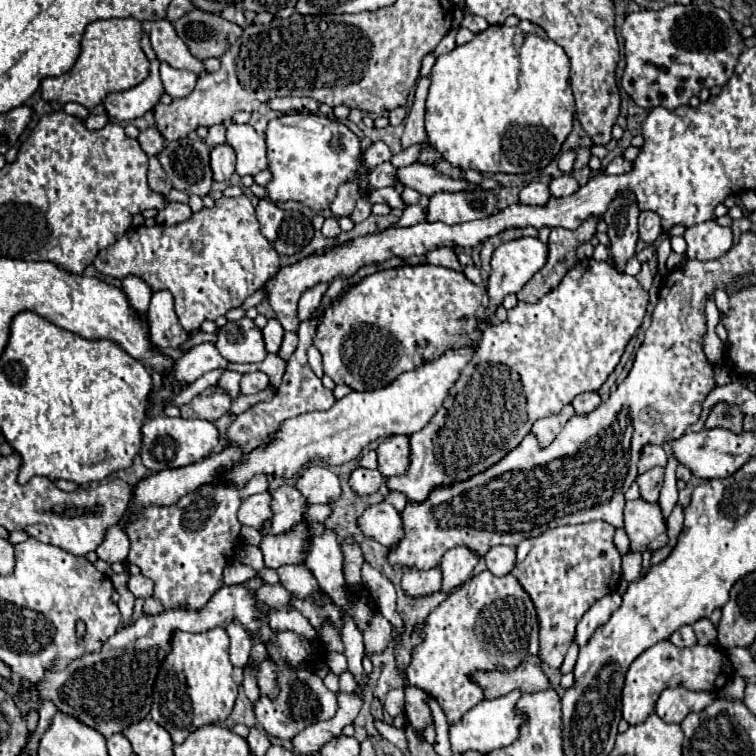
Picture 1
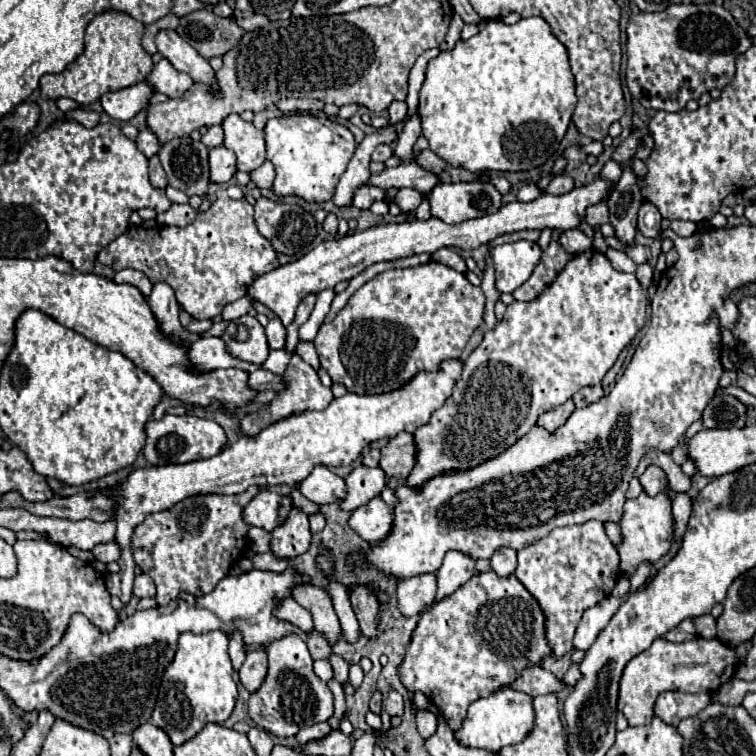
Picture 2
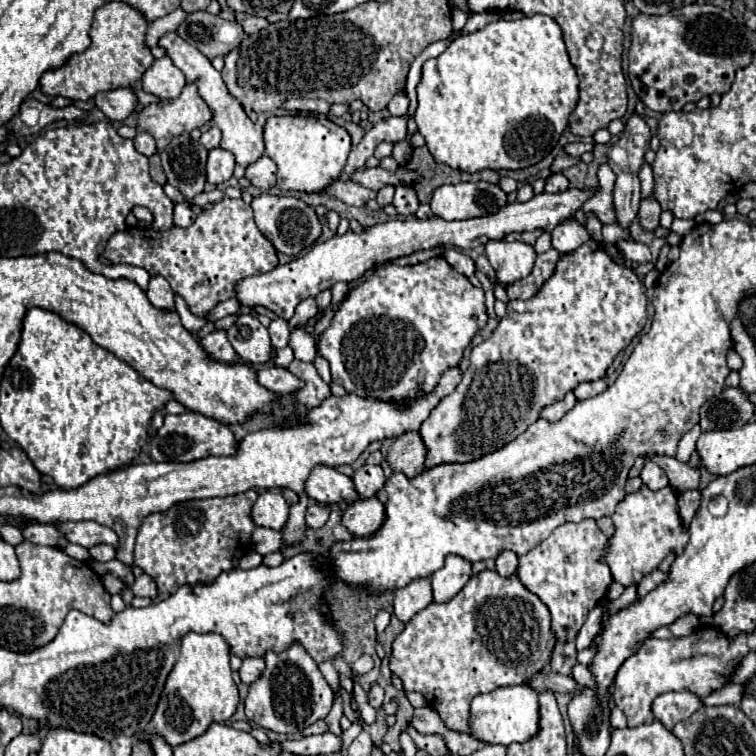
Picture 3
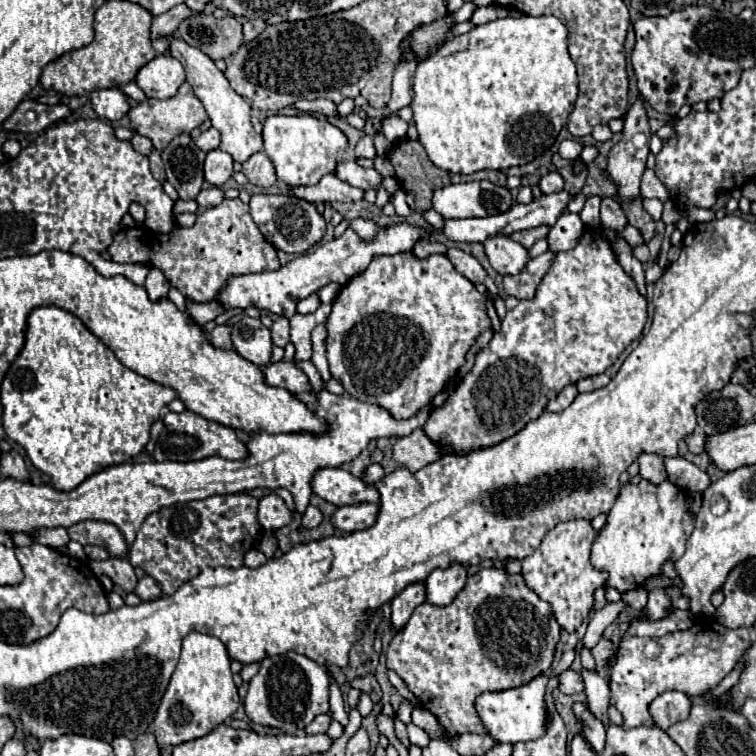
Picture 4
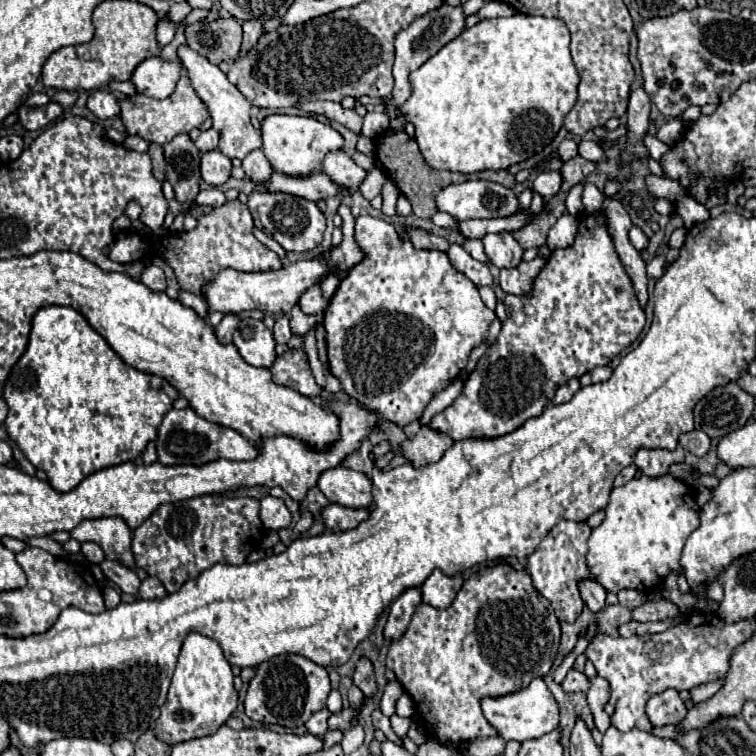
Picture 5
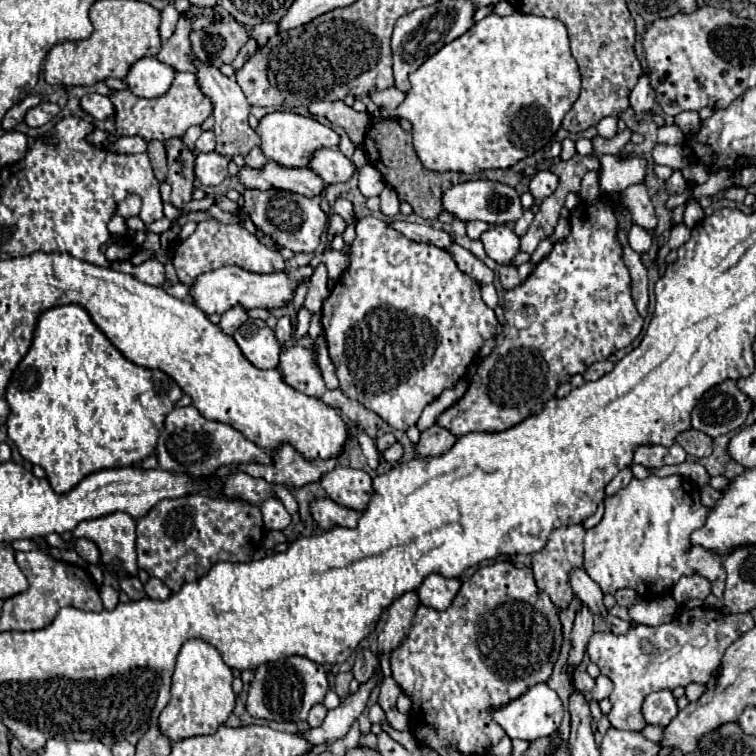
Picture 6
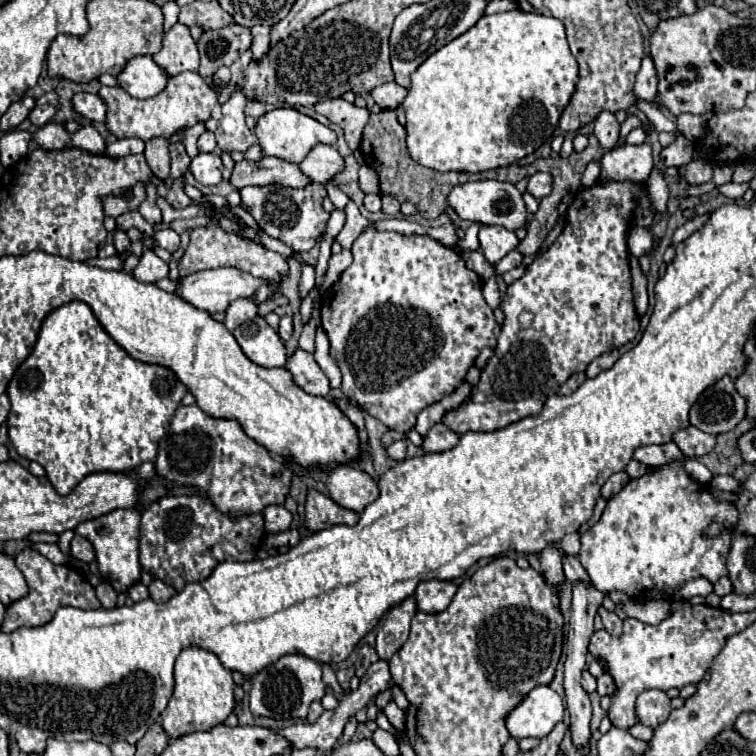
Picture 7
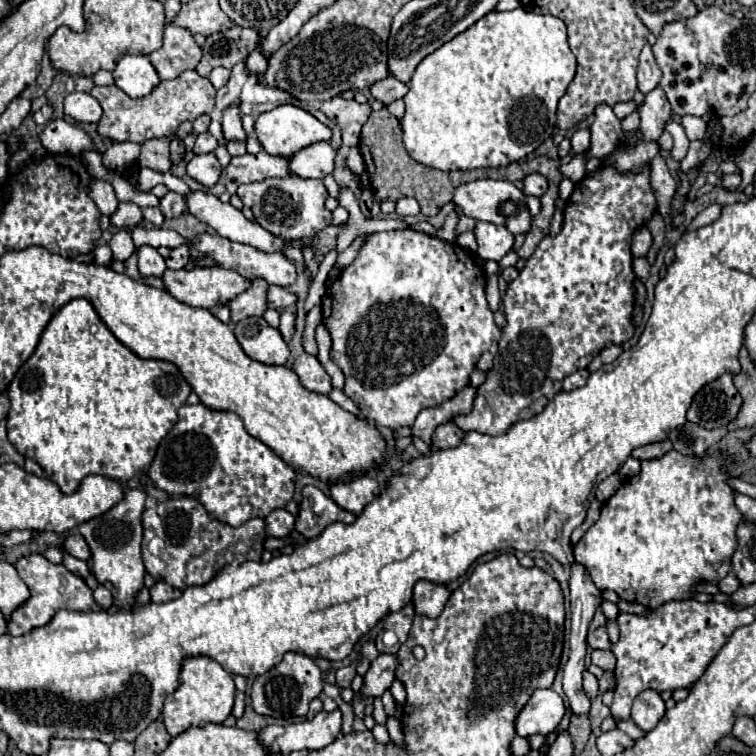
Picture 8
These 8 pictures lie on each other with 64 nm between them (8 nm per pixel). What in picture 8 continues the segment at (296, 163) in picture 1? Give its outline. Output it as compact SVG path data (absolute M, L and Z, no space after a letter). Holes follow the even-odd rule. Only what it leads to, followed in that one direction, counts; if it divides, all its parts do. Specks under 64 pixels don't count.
M282 104L270 112L264 112L256 120L256 136L264 150L274 156L292 156L292 152L298 152L300 148L306 148L308 144L330 140L332 132L328 126L324 126L320 120L316 120L310 112L292 106L292 104Z

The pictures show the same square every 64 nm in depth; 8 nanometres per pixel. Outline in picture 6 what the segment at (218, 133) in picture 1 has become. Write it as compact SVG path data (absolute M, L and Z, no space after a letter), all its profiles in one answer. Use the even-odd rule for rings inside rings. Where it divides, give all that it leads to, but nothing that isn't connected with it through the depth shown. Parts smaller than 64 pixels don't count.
M202 132L202 136L196 142L196 150L198 152L214 152L214 146L216 146L214 132Z

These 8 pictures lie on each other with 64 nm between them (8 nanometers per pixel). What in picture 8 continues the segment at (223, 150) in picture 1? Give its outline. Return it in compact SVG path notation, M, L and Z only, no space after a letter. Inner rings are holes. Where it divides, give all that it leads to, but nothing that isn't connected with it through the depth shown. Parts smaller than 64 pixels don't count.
M214 152L210 154L200 154L200 156L194 156L188 166L186 166L186 172L190 178L194 178L196 182L200 182L202 186L214 186L222 174L222 166L220 162L216 160Z

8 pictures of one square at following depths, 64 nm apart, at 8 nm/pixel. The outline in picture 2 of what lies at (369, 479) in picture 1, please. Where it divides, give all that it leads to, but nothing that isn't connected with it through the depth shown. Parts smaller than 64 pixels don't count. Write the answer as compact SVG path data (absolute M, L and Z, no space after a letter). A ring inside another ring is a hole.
M358 466L350 472L346 484L348 496L344 498L344 502L340 502L340 508L354 510L358 506L364 506L368 500L372 500L382 492L382 488L386 486L386 474L380 468Z

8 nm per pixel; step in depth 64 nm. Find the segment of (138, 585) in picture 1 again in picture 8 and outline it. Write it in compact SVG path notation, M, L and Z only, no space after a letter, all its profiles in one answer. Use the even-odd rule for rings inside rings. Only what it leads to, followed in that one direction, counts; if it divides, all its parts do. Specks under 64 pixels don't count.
M156 582L152 588L150 588L150 596L152 596L152 602L154 604L162 604L162 602L170 602L174 598L180 598L182 592L178 588L172 588L170 584L166 582Z

